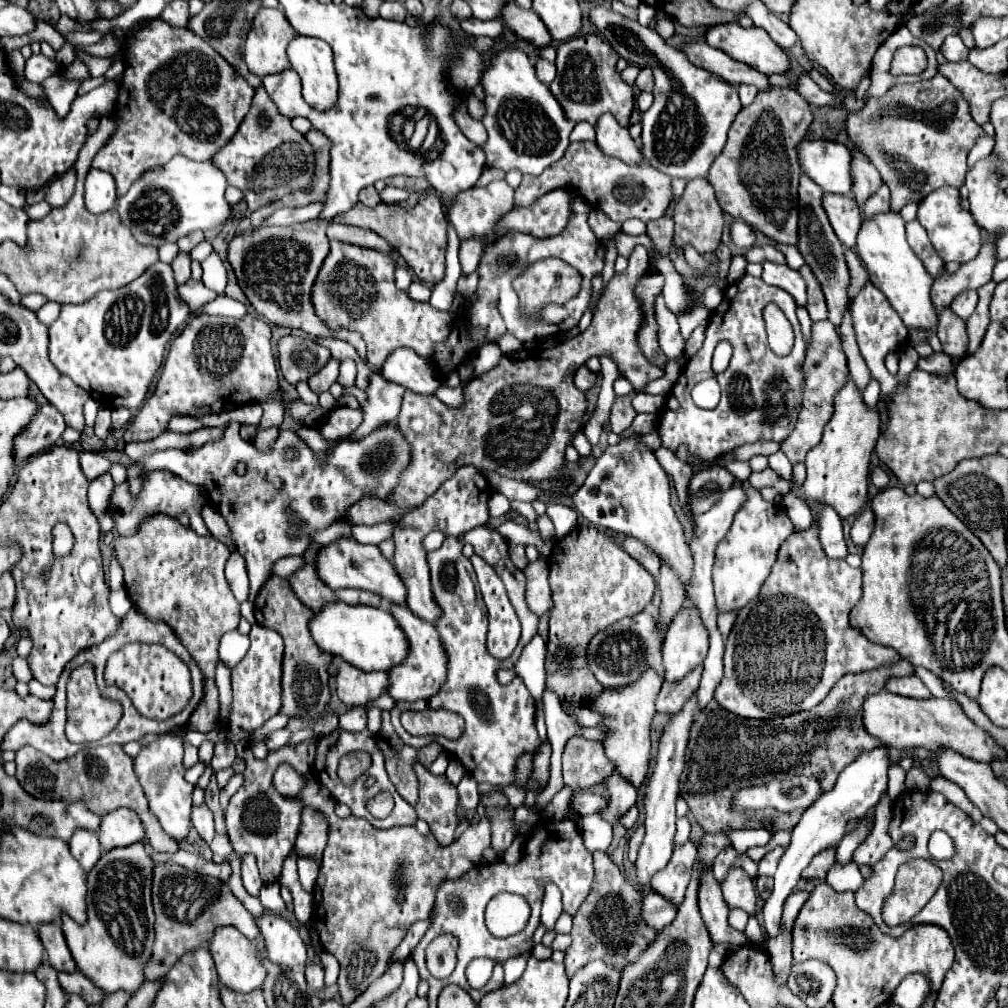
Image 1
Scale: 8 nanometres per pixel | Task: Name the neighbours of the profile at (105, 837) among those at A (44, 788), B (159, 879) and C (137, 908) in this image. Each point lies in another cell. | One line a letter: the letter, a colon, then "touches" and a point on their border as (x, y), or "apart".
A: touches (136, 814)
B: apart
C: touches (124, 846)

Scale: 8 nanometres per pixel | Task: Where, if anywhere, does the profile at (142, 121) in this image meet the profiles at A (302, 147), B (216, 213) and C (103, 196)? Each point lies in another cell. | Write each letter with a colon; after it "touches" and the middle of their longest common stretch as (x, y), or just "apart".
A: touches (238, 126)
B: touches (162, 165)
C: touches (111, 175)

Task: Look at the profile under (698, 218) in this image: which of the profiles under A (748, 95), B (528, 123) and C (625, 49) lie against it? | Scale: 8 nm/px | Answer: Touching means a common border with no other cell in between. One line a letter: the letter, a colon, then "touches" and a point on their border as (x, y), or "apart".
A: apart
B: apart
C: touches (697, 177)

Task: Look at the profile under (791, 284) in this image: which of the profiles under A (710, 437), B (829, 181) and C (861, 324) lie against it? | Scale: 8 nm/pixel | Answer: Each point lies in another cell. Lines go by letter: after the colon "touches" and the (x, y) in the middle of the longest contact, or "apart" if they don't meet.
A: touches (781, 288)
B: apart
C: apart

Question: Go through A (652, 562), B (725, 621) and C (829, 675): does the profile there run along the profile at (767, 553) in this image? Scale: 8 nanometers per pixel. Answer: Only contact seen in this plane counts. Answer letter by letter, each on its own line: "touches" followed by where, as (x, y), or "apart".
A: apart
B: touches (727, 611)
C: touches (769, 574)

